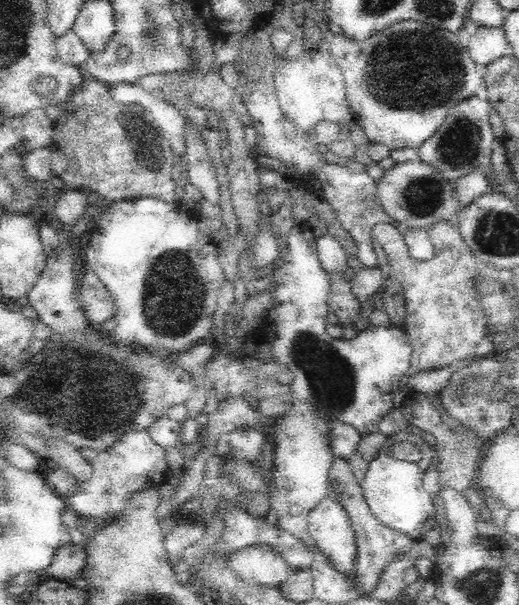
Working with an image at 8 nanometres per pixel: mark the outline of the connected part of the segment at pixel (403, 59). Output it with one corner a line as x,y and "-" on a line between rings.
397,22
392,26
387,26
381,32
365,38
365,40
353,40
347,38
345,35
339,33
333,34
332,31
327,30
324,32
323,38
330,44
330,53
332,54
333,60
337,63
337,66
342,70
345,78
346,87
346,101
351,107
353,113
354,122
359,124
367,135
371,143
385,144
387,148
397,150
397,148
416,148
418,149
427,138
431,137
432,134
443,124
443,121
447,118
449,110
454,106
457,106
459,102
474,96
476,90
484,84
484,76
486,72
486,66
473,62
470,57
470,52
467,47
464,47
458,39
458,33
451,32
450,30
443,30
443,28
435,28
431,24
425,24
425,22

